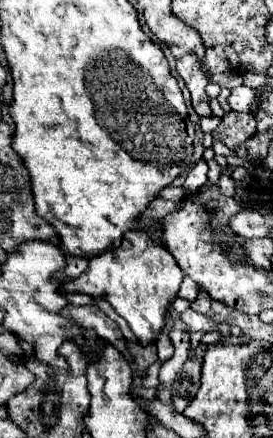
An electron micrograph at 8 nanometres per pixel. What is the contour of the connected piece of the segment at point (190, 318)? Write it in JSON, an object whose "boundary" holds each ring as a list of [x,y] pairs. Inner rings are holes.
{"boundary":[[[186,309],[184,313],[180,313],[180,321],[186,325],[186,333],[208,333],[208,331],[216,331],[216,323],[212,319],[208,319],[202,313],[196,313],[192,309]]]}

